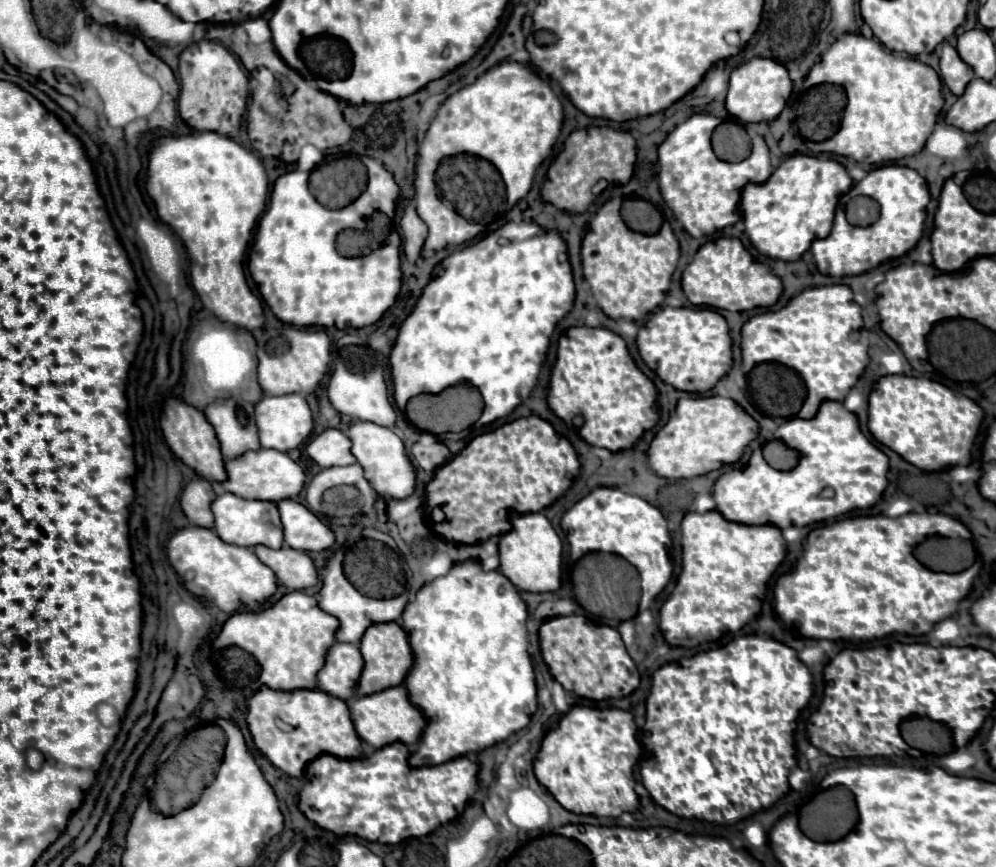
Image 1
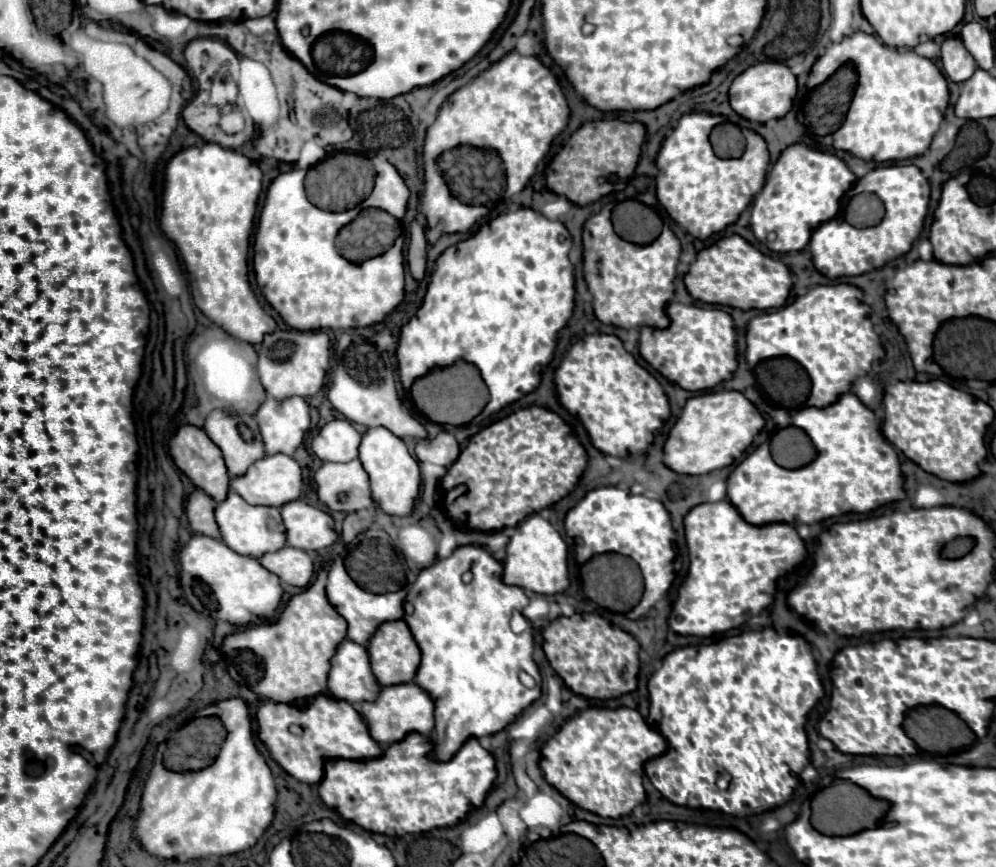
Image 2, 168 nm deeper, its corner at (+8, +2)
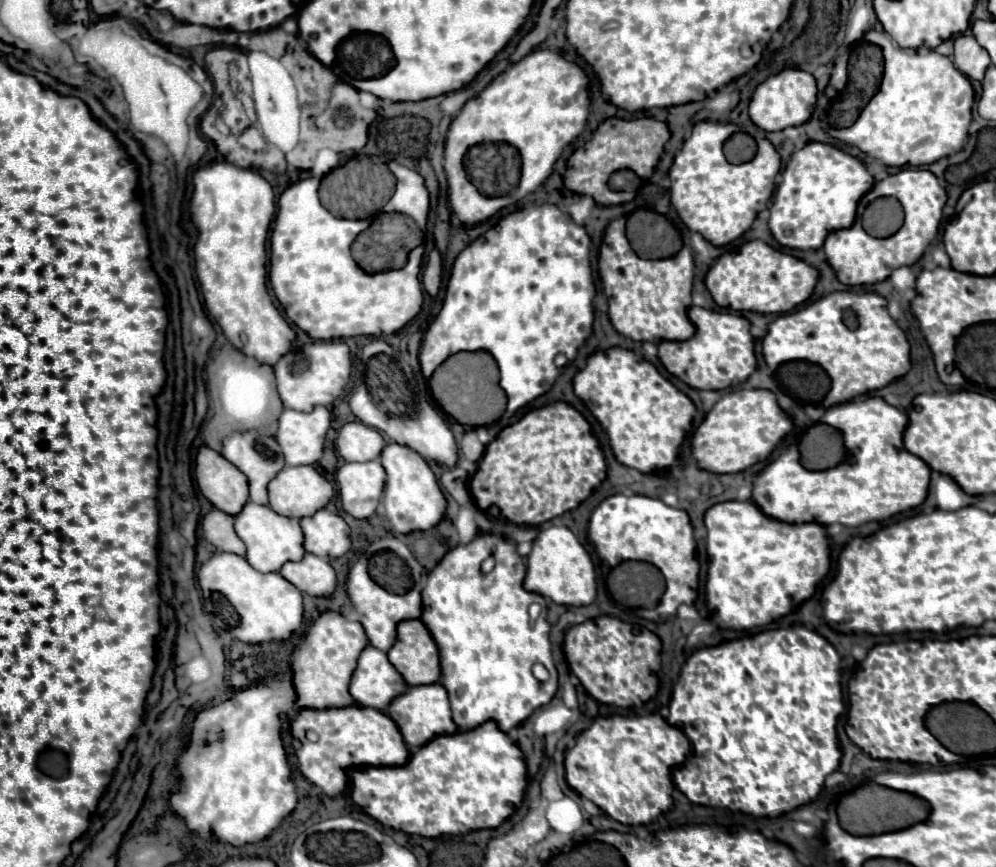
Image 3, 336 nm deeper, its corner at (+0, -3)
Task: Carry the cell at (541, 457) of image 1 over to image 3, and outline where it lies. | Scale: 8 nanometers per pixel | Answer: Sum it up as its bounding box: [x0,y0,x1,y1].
[470,404,606,526]

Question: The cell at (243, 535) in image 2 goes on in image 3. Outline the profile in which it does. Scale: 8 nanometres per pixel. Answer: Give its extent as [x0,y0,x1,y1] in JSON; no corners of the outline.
[234,502,304,572]

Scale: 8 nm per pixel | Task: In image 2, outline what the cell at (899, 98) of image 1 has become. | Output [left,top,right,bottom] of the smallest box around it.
[808,31,950,161]

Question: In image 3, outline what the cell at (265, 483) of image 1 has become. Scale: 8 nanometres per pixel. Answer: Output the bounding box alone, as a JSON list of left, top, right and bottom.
[268,466,332,518]

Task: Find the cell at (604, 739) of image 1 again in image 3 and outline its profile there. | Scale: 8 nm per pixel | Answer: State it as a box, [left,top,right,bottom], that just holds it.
[564,714,690,824]

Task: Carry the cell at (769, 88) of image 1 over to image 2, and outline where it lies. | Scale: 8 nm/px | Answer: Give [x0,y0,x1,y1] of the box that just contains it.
[730,61,798,123]

